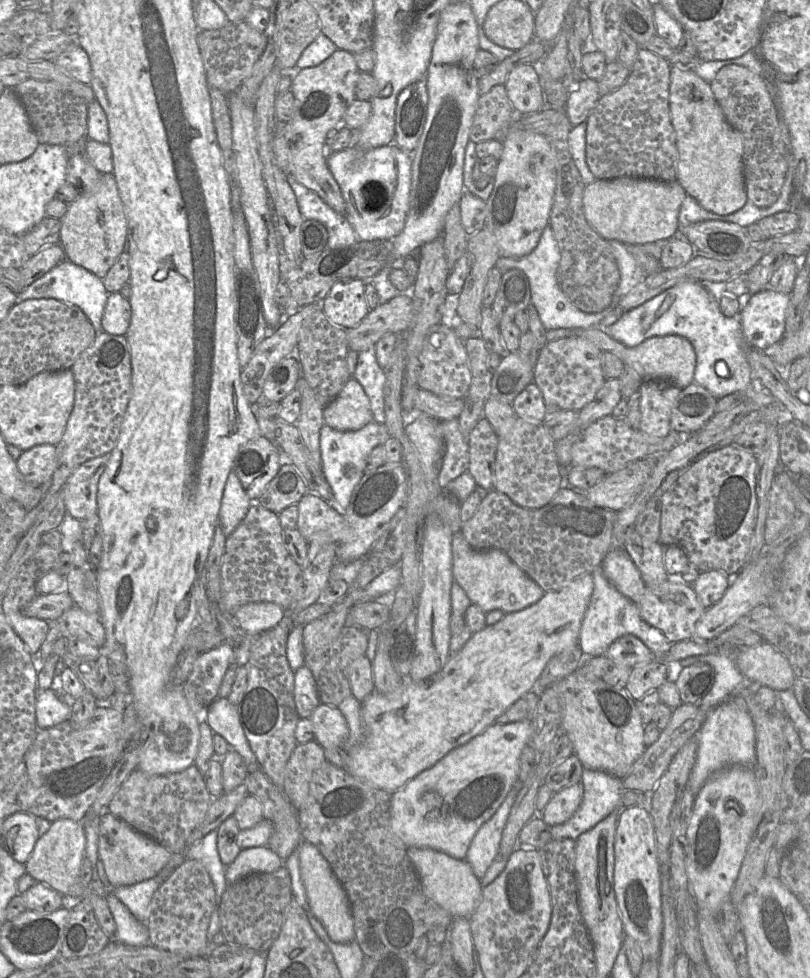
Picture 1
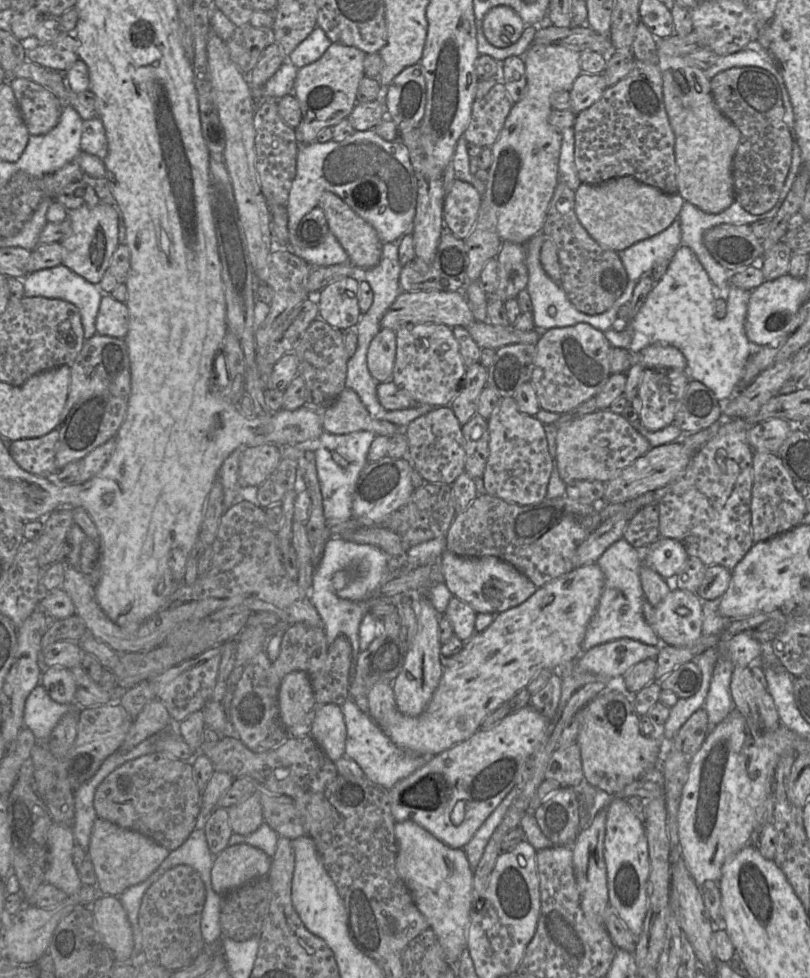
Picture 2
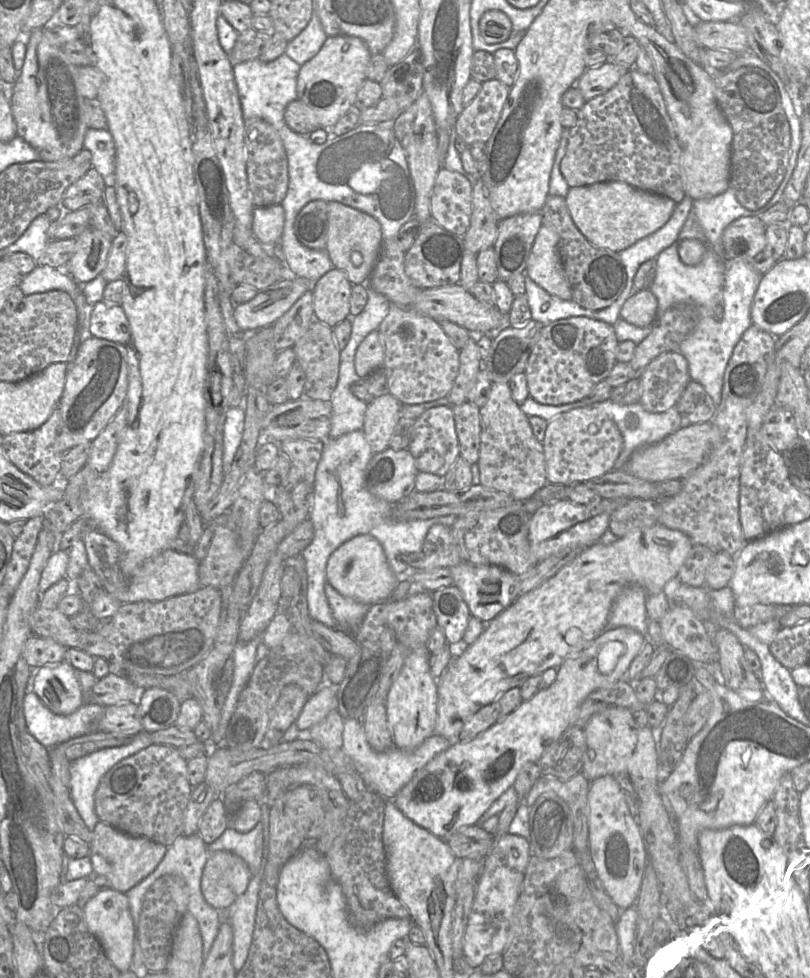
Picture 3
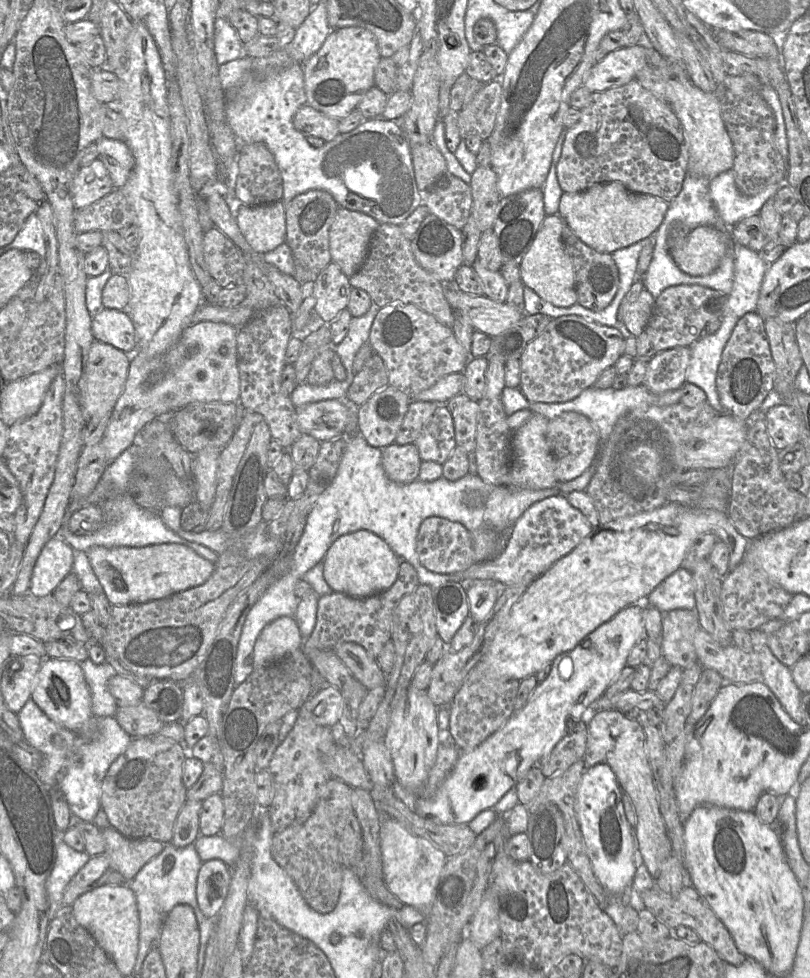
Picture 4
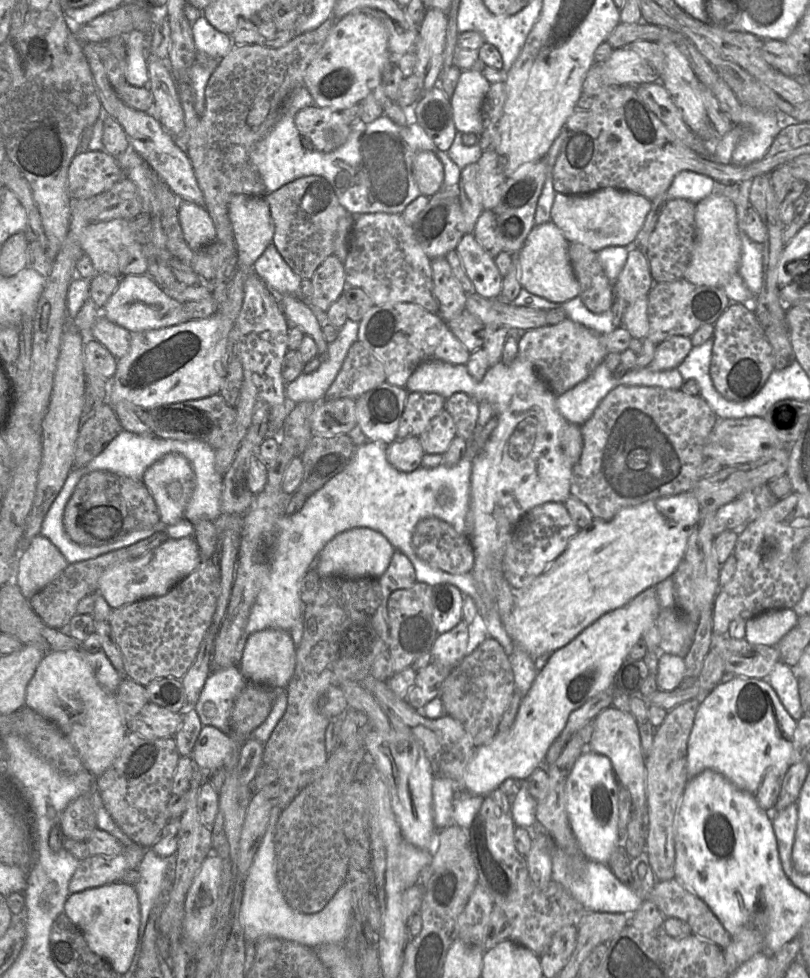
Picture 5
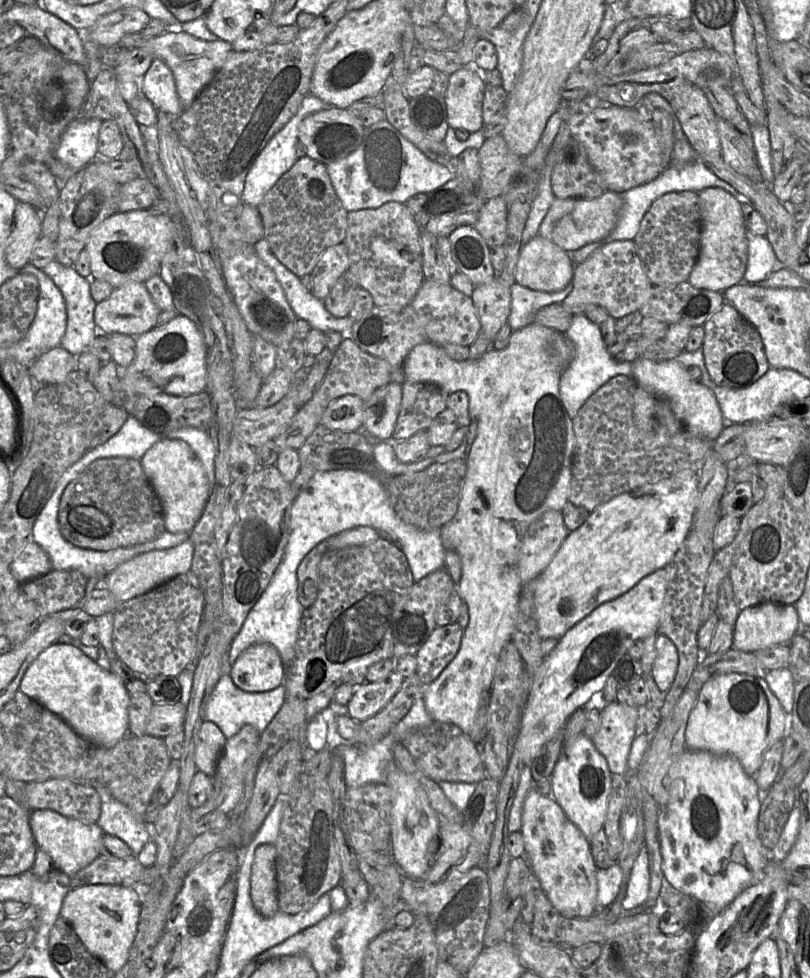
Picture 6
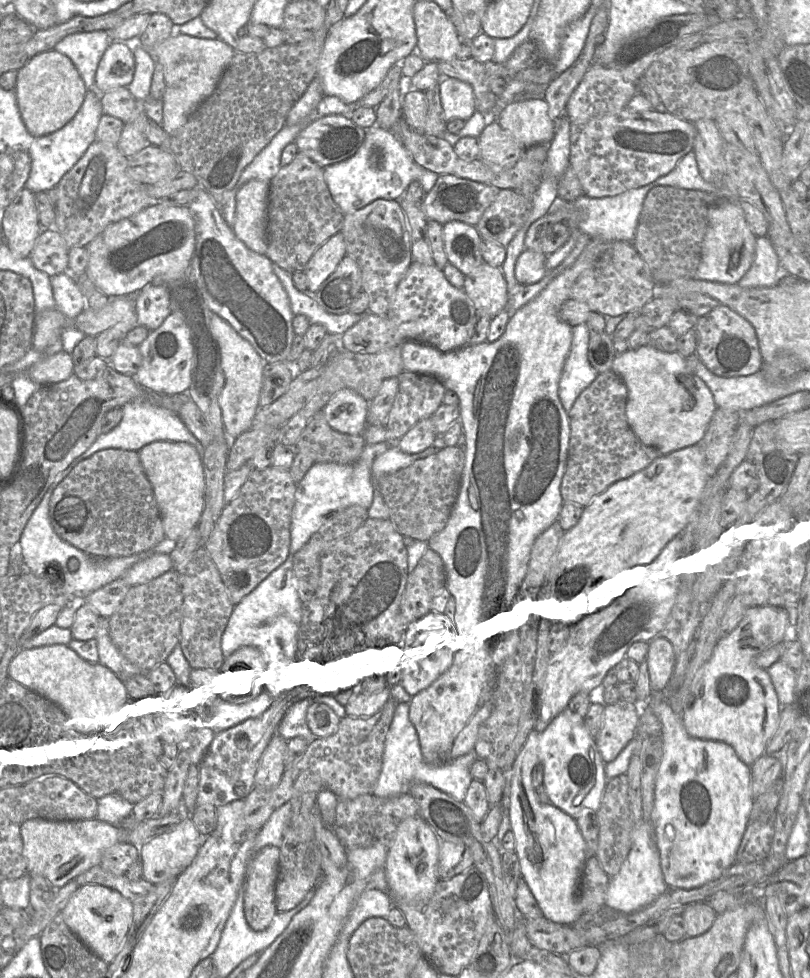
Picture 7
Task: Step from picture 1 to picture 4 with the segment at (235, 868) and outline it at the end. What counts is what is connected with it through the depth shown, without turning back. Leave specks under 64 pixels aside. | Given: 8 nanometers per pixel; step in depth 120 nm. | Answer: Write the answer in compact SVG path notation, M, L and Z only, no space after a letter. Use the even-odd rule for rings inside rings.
M220 859L203 862L197 879L197 902L203 914L215 920L224 906L232 870Z

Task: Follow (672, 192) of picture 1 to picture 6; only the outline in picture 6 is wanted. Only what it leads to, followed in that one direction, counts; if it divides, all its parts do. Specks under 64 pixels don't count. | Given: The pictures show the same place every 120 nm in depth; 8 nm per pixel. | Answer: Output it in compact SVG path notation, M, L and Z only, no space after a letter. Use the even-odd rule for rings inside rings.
M607 191L594 199L556 198L543 219L538 235L555 243L566 252L576 251L583 246L604 240L615 228L623 206L622 195Z

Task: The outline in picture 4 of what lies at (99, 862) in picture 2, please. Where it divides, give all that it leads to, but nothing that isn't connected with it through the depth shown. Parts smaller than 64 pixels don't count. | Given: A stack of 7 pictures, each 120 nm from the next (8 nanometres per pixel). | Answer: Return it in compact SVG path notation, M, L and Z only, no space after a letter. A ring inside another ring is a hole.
M112 827L101 829L106 842L105 855L110 860L113 870L118 871L127 882L134 879L140 869L151 859L159 855L165 843L153 839L128 838Z

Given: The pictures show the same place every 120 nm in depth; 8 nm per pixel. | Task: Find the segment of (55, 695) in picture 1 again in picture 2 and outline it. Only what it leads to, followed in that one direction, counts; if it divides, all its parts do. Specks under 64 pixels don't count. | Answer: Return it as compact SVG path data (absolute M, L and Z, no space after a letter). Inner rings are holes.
M38 684L26 700L23 722L33 732L38 742L47 742L62 717L69 712L79 711L79 709L83 708L75 703L55 702L46 689Z

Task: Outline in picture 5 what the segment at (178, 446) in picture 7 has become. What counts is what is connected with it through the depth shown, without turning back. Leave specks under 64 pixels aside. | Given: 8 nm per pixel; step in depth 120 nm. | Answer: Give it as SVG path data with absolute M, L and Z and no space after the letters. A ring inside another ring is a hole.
M178 453L164 455L147 468L142 481L152 494L165 526L184 518L194 489L193 469L184 456Z

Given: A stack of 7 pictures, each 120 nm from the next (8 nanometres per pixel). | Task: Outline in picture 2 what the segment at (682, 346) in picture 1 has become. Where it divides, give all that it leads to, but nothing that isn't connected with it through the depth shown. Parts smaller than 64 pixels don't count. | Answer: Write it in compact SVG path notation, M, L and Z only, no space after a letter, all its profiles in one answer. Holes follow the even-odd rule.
M474 321L465 328L480 348L493 349L516 343L536 345L542 332L538 330L521 332L512 325L503 327L493 325L488 321ZM654 343L642 349L638 354L633 355L638 355L638 360L645 368L668 368L681 371L686 371L687 369L685 356L678 348L671 345Z

